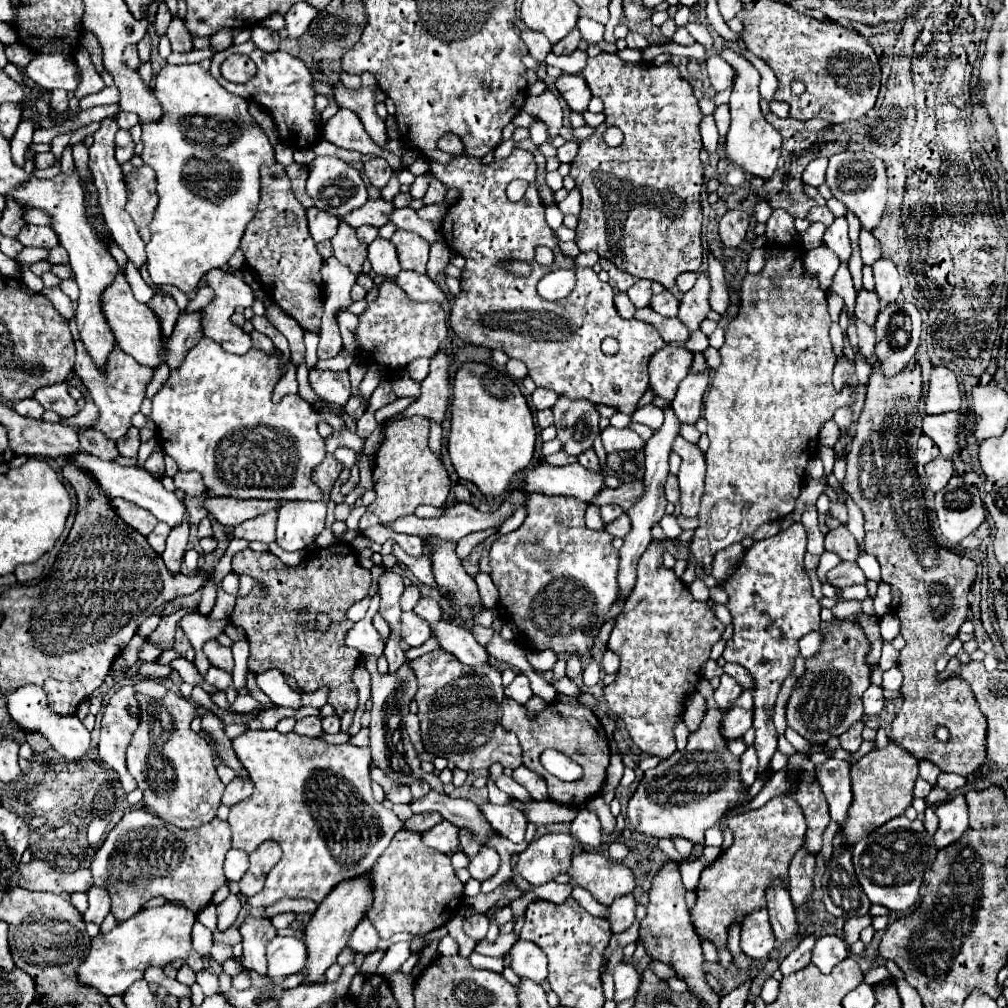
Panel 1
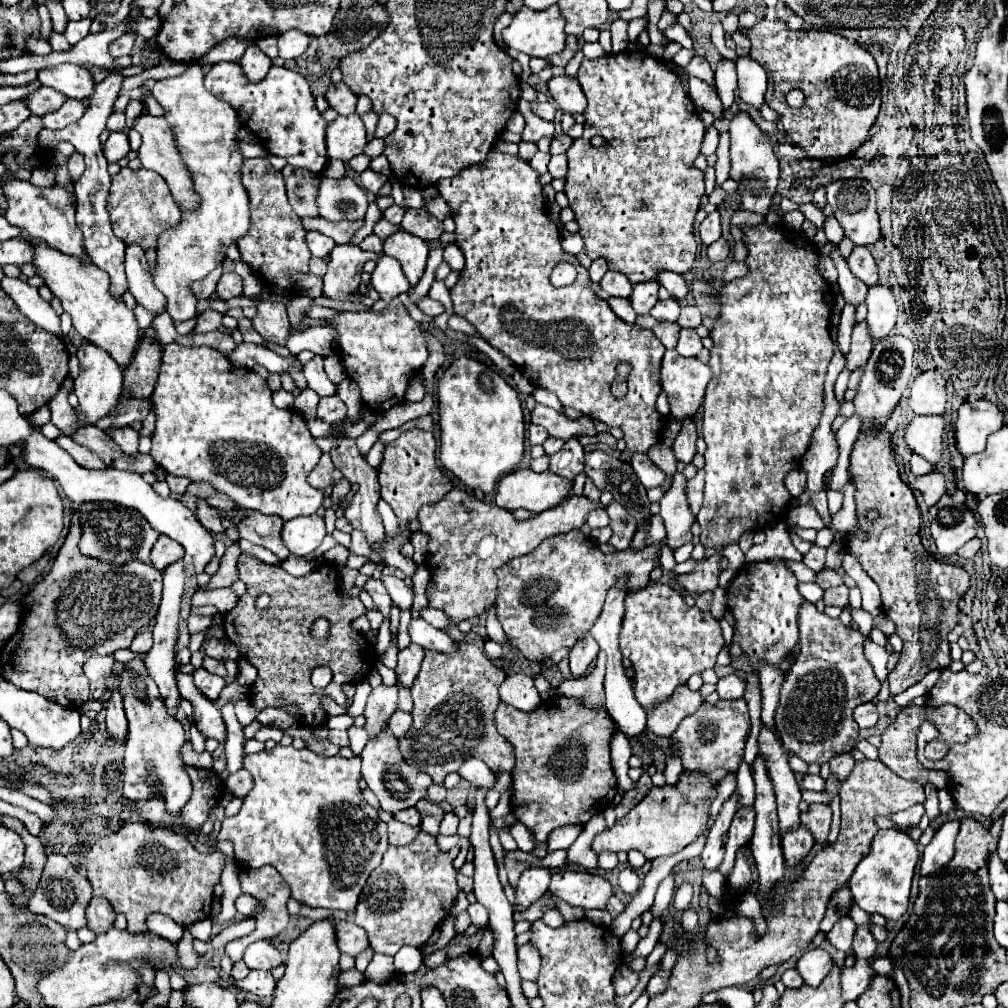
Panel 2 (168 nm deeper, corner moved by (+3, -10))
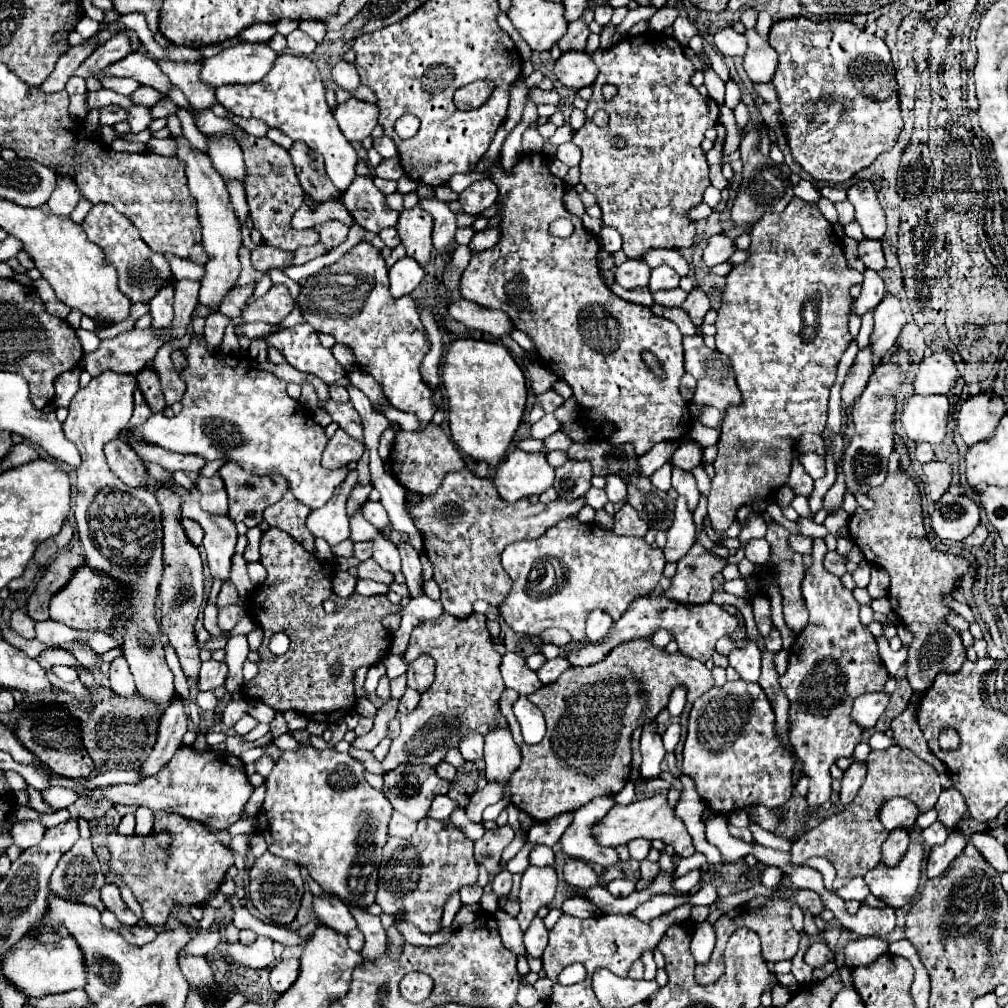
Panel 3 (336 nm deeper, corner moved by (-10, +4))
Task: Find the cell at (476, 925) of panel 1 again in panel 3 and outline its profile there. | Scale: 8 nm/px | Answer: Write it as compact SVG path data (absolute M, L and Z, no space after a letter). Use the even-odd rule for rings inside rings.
M505 869L505 871L501 871L501 873L493 879L493 893L495 893L497 897L503 897L503 895L507 895L507 893L511 891L511 885L513 885L511 873Z

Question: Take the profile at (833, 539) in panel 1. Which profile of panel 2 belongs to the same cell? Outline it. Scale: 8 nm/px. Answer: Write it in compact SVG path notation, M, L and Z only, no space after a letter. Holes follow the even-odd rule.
M812 545L812 549L804 555L804 563L814 571L822 571L824 569L824 557L826 557L826 549Z

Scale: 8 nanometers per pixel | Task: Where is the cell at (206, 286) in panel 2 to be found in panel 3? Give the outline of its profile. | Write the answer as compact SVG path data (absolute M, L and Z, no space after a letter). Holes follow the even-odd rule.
M175 137L177 141L177 159L185 161L185 173L189 179L189 189L193 193L193 197L197 199L197 211L199 211L199 221L203 227L203 245L205 251L211 255L211 261L205 265L207 273L201 279L201 293L199 293L199 303L209 307L213 313L219 311L221 301L225 299L225 295L235 287L239 273L241 273L241 263L237 259L237 249L241 247L241 237L239 237L239 221L237 215L231 207L229 201L229 193L225 189L225 181L221 179L221 175L217 173L217 169L213 169L211 159L193 149L191 143L185 137Z

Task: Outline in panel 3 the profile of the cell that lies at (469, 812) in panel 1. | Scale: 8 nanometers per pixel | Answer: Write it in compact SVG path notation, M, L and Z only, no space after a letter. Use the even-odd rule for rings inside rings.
M487 783L483 789L475 791L473 801L471 801L469 809L467 809L469 819L473 819L473 821L481 821L481 813L483 813L483 809L485 809L487 805L497 803L497 801L503 799L503 789L505 789L505 787L503 787L501 783Z

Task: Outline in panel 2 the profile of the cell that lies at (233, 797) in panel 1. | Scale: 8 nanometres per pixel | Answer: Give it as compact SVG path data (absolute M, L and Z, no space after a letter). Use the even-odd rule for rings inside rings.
M240 769L238 773L232 773L228 777L228 781L226 781L226 787L232 791L232 795L240 797L240 799L244 799L248 795L252 785L254 785L252 783L252 775L248 771L244 771L244 769Z

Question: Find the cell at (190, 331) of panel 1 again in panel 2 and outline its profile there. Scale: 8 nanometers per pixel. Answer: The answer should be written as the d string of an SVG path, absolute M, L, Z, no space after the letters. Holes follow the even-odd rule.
M204 311L198 319L196 319L196 327L192 333L208 333L208 331L216 331L222 325L222 313L216 311Z

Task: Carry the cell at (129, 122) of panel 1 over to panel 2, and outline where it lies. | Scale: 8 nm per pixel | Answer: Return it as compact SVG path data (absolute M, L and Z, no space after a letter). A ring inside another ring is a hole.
M112 113L112 115L108 117L106 129L108 129L108 131L124 131L124 125L126 125L124 113Z

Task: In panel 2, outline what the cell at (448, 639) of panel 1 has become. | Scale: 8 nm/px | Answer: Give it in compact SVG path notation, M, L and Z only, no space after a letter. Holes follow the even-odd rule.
M412 619L410 637L414 643L422 645L428 651L438 651L444 655L456 655L460 651L458 643L446 631L428 625L424 619Z

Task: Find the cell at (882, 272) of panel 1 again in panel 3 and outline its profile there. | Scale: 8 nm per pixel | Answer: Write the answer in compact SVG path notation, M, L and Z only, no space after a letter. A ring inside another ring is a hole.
M887 295L881 305L875 309L875 327L869 339L869 347L873 353L873 363L881 363L881 359L895 347L895 341L905 325L905 313L901 309L901 301L893 295Z

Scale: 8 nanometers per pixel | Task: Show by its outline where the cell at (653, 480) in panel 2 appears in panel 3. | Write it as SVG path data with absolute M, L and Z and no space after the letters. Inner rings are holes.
M673 469L673 489L687 499L687 505L689 505L689 511L693 513L697 503L699 503L699 489L697 489L697 483L695 483L695 477L693 473L681 473L679 469Z

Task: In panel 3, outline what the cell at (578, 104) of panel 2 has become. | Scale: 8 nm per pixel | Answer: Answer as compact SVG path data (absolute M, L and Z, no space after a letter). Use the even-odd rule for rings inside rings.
M577 51L577 53L563 53L557 63L555 63L555 77L571 87L571 89L581 89L591 85L591 81L597 77L599 69L593 63L591 55L585 51Z

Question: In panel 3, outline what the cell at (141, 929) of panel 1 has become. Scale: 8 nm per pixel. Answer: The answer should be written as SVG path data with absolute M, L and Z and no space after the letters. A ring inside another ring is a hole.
M65 937L57 943L17 943L13 949L9 949L3 961L3 975L17 987L17 991L27 997L43 997L85 987L85 967L81 961L81 949L77 949L73 937Z

